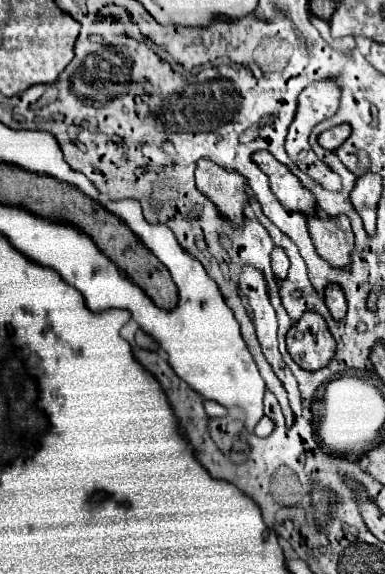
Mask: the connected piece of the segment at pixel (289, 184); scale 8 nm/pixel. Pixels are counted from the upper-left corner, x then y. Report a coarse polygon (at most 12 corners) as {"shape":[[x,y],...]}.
{"shape":[[267,151],[251,159],[289,211],[315,213],[311,191]]}

